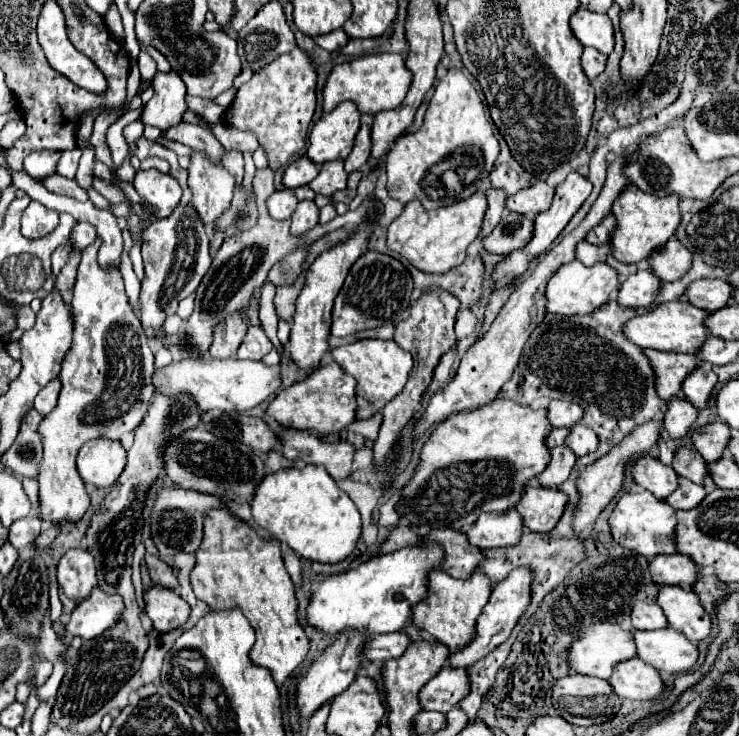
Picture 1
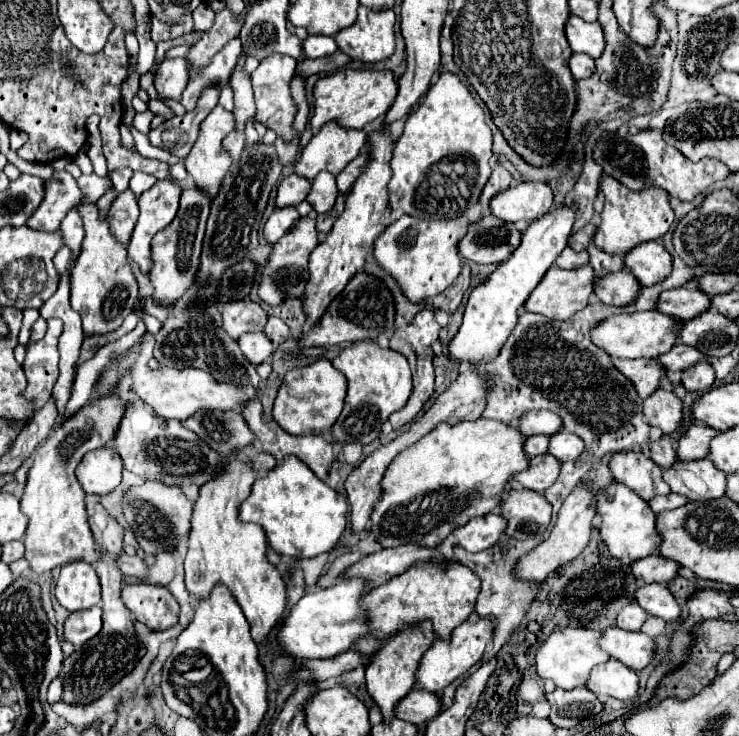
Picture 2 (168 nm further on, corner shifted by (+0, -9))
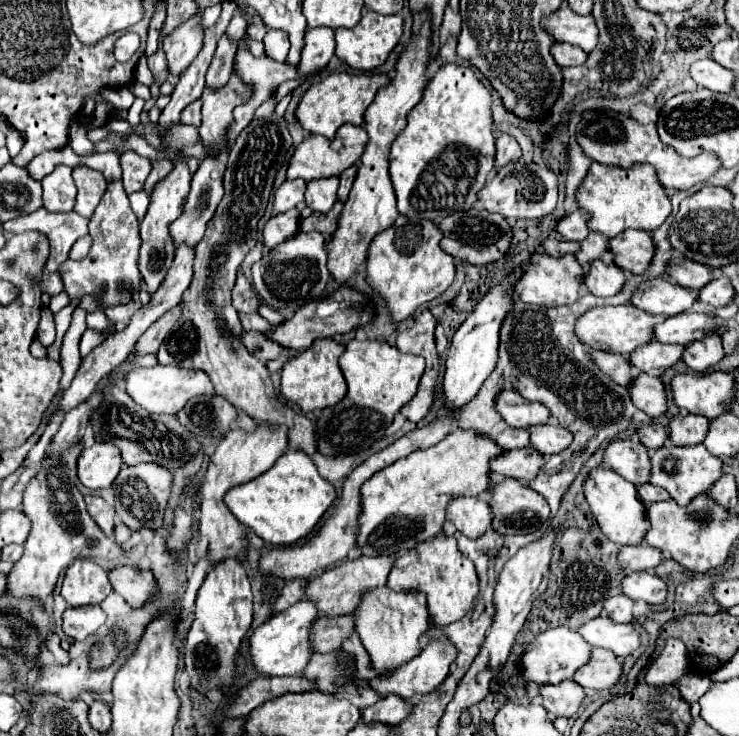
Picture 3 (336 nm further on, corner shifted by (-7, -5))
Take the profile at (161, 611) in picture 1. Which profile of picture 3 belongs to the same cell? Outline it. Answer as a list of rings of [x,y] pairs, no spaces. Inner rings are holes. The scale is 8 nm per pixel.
[[[119,565],[109,573],[113,591],[119,593],[131,607],[141,607],[157,597],[157,581],[151,571]]]

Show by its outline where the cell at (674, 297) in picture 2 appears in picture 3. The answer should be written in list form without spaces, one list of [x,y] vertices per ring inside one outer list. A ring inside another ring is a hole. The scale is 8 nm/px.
[[[659,277],[659,279],[651,279],[647,283],[641,283],[637,293],[631,297],[631,303],[647,313],[673,317],[677,313],[691,309],[691,305],[697,299],[699,299],[699,295],[695,291],[679,287],[677,283],[669,281],[667,277]]]

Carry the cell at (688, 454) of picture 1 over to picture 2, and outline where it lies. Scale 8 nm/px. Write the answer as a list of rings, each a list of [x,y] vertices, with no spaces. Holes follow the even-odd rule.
[[[662,435],[658,441],[648,443],[648,449],[652,461],[658,463],[660,467],[668,467],[668,463],[676,461],[676,449],[672,447],[672,439],[668,435]]]

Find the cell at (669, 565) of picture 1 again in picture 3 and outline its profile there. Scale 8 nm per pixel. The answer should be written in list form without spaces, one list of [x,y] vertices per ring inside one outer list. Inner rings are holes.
[[[649,545],[623,547],[619,553],[619,563],[625,571],[655,571],[663,563],[659,549]]]

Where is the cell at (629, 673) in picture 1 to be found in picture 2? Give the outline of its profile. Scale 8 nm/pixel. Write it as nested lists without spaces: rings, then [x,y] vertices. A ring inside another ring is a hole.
[[[610,659],[608,663],[600,663],[592,669],[586,687],[600,699],[614,697],[620,701],[628,701],[638,693],[638,677],[620,661]]]

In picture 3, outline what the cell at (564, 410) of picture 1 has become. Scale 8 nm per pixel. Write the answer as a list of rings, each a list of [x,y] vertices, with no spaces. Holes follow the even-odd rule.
[[[501,391],[497,399],[497,411],[511,427],[535,427],[545,425],[551,417],[551,411],[537,401],[527,401],[515,391]]]

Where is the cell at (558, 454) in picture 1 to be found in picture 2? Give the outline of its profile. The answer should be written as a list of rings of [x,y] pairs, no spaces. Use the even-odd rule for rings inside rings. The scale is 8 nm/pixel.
[[[536,455],[530,459],[528,469],[512,475],[514,481],[522,483],[524,489],[532,489],[538,493],[544,493],[544,489],[548,489],[556,477],[560,473],[560,465],[558,461],[552,459],[552,455]]]

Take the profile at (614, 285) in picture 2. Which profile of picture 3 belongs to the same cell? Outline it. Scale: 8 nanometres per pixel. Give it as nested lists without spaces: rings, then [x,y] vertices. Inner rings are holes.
[[[601,259],[593,261],[585,275],[587,289],[597,297],[617,295],[623,289],[623,283],[625,283],[625,271],[621,267],[615,267],[615,263],[607,265]]]

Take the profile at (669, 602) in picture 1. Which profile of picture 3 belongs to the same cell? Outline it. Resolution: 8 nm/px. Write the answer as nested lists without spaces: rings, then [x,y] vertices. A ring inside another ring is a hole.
[[[653,571],[629,573],[623,579],[623,593],[633,601],[647,601],[649,605],[663,605],[667,599],[667,585]]]

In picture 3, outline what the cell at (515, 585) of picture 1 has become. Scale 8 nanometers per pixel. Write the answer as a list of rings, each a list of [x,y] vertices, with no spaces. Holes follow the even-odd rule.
[[[437,635],[431,637],[429,643],[423,647],[421,655],[417,655],[413,661],[401,665],[399,669],[395,669],[395,673],[391,675],[383,675],[383,677],[373,677],[371,679],[371,687],[375,691],[379,691],[381,695],[401,695],[403,699],[415,699],[415,695],[427,695],[427,691],[435,691],[435,687],[439,687],[443,683],[443,679],[447,679],[449,671],[451,671],[451,663],[455,661],[455,645],[451,643],[451,639],[447,639],[447,635]]]

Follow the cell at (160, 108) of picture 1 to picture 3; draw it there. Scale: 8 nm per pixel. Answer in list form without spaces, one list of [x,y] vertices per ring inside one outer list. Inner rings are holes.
[[[195,15],[191,21],[185,23],[185,27],[177,27],[171,35],[165,37],[163,49],[167,55],[171,77],[179,77],[191,65],[191,59],[195,59],[195,55],[199,53],[203,41],[203,33],[199,31],[199,21],[201,17]]]

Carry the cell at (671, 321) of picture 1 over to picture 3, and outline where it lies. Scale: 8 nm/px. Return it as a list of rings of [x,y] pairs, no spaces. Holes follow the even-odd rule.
[[[619,305],[619,307],[595,307],[587,311],[575,325],[575,333],[583,343],[587,343],[593,349],[619,353],[623,357],[631,355],[635,347],[641,347],[643,343],[651,343],[655,339],[655,325],[663,323],[667,315],[651,315],[643,309],[637,309],[635,305]]]

